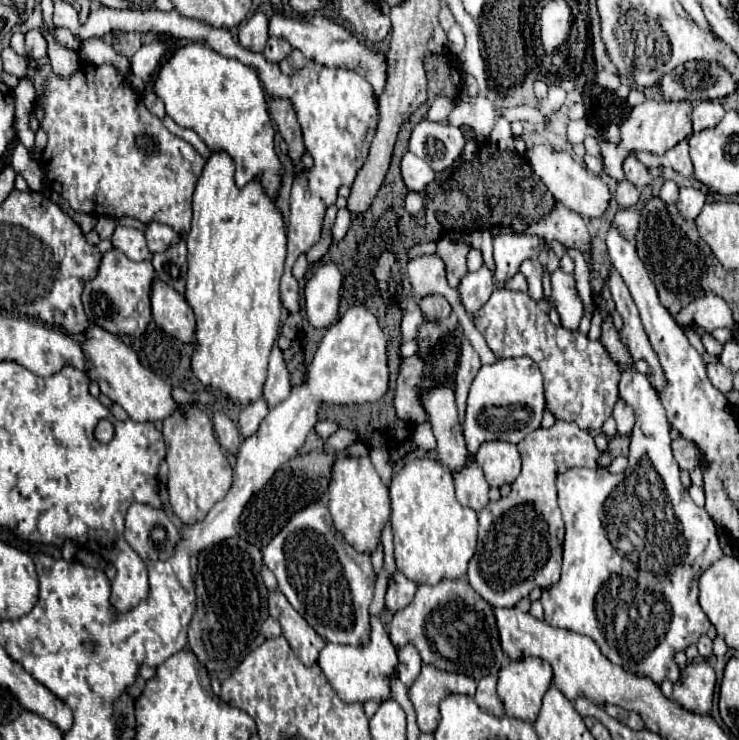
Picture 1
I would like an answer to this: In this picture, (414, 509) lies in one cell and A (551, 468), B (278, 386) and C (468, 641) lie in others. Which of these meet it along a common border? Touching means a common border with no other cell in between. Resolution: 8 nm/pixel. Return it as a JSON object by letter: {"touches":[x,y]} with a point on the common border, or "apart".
{"A":{"touches":[476,544]},"B":"apart","C":{"touches":[440,580]}}

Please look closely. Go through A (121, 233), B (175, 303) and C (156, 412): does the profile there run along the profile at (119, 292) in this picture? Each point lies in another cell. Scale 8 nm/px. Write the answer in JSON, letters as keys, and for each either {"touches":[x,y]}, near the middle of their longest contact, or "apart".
{"A":{"touches":[130,258]},"B":{"touches":[150,300]},"C":{"touches":[106,330]}}

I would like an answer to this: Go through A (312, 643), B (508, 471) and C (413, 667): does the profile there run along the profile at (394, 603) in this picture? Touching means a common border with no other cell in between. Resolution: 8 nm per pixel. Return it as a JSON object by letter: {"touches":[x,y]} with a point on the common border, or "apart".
{"A":"apart","B":"apart","C":"apart"}

